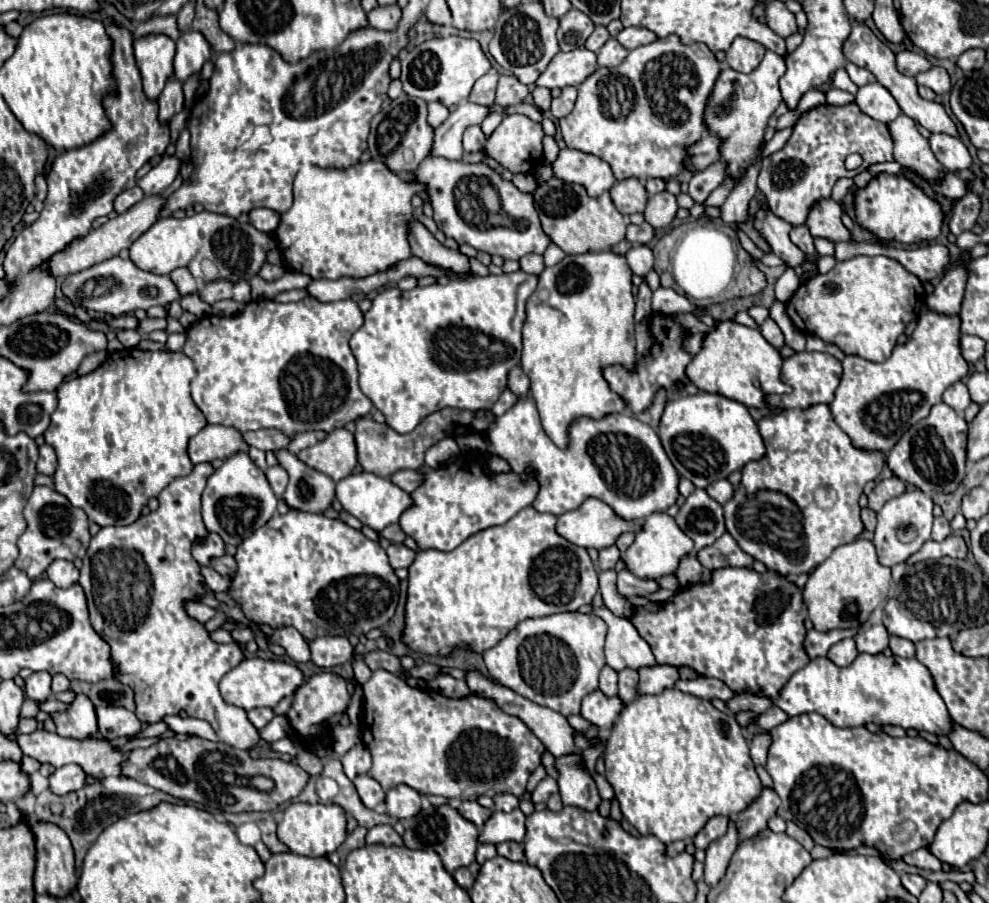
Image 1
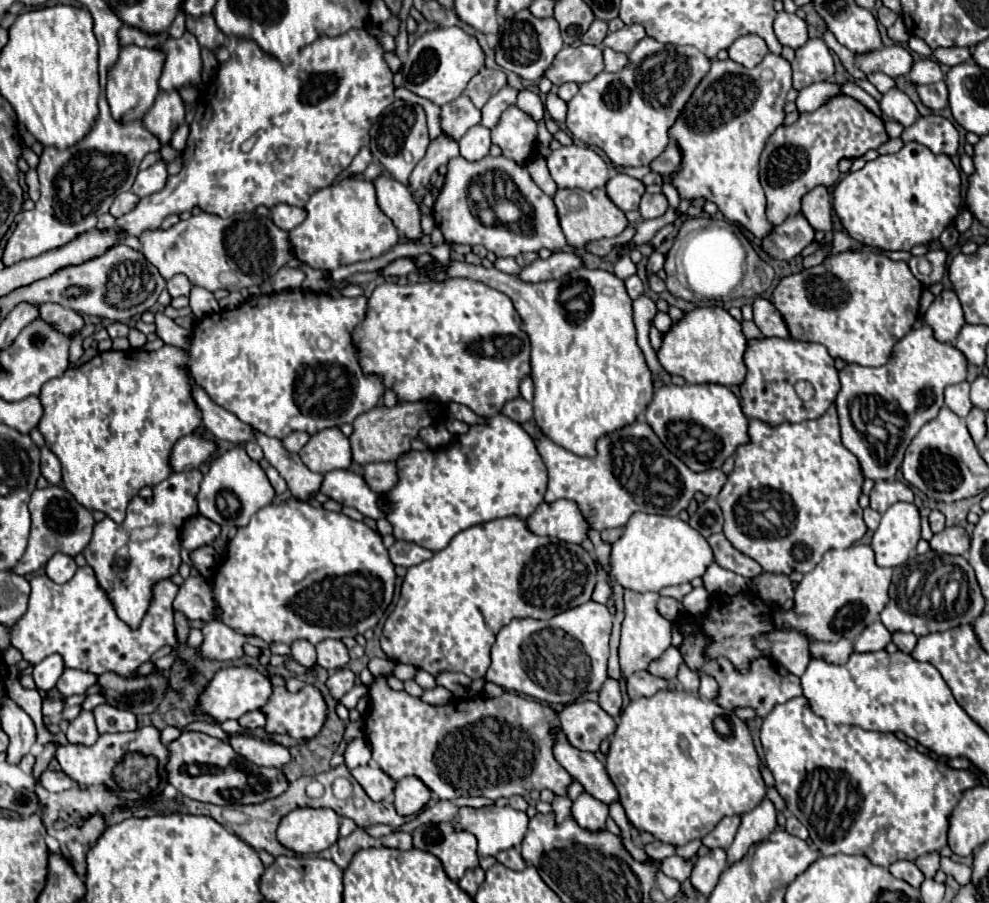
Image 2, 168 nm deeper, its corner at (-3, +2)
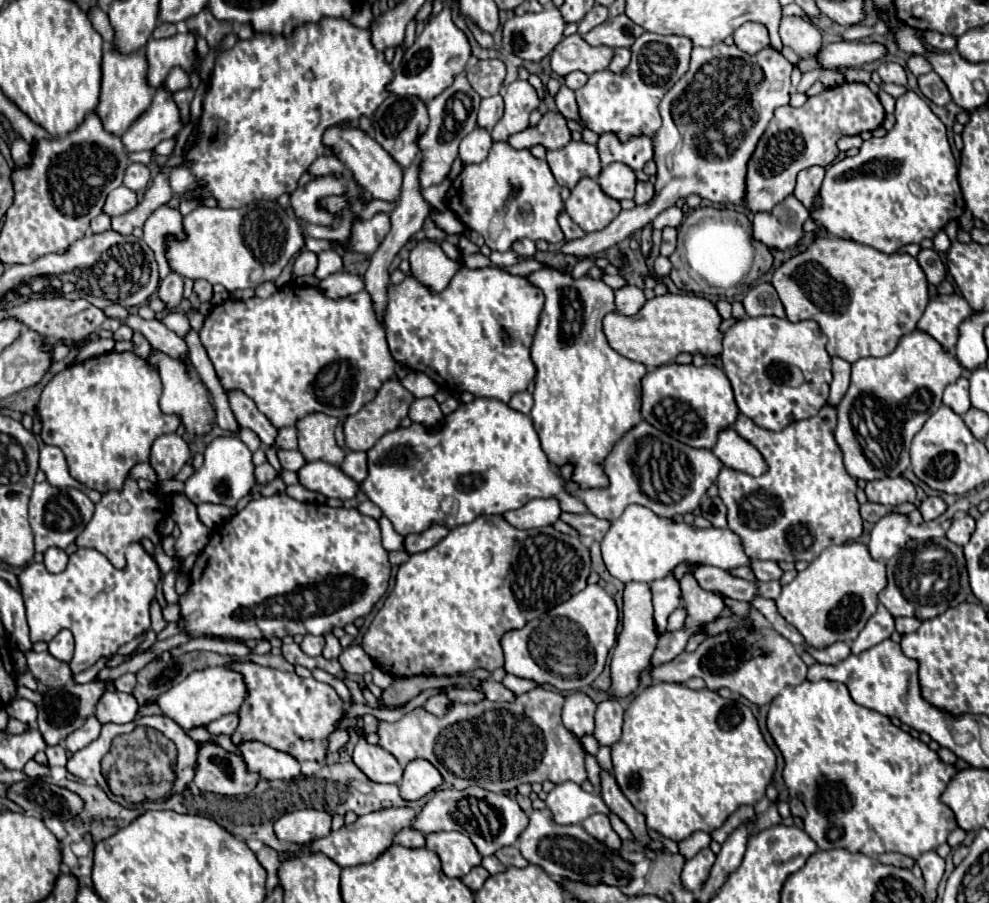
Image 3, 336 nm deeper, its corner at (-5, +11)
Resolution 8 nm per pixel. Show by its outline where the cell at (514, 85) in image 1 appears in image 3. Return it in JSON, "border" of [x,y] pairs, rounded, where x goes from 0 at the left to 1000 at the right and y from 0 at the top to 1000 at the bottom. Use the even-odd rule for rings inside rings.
{"border":[[[508,105],[491,107],[491,110],[487,110],[487,114],[485,114],[483,138],[495,145],[495,143],[506,134],[508,127],[510,127],[510,110],[508,110]]]}

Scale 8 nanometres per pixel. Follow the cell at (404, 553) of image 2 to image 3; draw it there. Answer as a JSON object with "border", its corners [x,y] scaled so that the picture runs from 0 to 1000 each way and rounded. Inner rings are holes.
{"border":[[[437,581],[437,584],[431,586],[429,590],[408,595],[408,608],[411,608],[413,615],[417,615],[417,612],[427,612],[427,610],[437,608],[437,606],[439,606],[443,599],[447,599],[451,592],[453,592],[453,586],[451,586],[451,584],[447,584],[447,581]]]}

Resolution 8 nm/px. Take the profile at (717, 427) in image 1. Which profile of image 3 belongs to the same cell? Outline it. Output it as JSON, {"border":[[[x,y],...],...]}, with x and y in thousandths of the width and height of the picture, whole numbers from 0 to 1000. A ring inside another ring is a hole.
{"border":[[[675,402],[649,420],[649,464],[702,497],[720,497],[728,475],[736,475],[748,460],[740,426],[730,409],[720,402],[710,406]]]}

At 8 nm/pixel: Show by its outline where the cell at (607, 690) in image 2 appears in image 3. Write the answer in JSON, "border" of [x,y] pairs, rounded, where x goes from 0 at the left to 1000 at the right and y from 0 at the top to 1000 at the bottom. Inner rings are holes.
{"border":[[[613,774],[605,779],[603,787],[603,810],[601,816],[605,818],[607,825],[621,825],[627,818],[629,812],[629,781],[625,774]]]}

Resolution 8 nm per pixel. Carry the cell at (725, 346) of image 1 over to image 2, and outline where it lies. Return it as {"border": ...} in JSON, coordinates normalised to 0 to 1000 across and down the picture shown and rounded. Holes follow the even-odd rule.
{"border":[[[710,339],[692,346],[690,354],[677,359],[669,370],[669,383],[663,394],[671,410],[690,416],[696,425],[720,423],[746,427],[750,414],[754,414],[754,405],[750,405],[750,388],[754,388],[754,372],[750,370],[748,357],[728,339]]]}

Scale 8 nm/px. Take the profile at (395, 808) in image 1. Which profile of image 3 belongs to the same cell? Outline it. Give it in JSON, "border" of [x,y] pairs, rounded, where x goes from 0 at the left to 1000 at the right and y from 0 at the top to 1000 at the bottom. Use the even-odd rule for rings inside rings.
{"border":[[[419,841],[411,847],[404,867],[404,880],[411,887],[423,887],[447,869],[447,858],[431,841]]]}

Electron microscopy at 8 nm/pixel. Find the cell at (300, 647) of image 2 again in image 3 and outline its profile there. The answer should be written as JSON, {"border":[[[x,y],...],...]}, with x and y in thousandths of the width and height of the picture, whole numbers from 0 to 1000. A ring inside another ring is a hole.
{"border":[[[307,703],[307,708],[303,710],[303,717],[309,725],[324,725],[328,719],[328,705],[320,705],[320,703]]]}

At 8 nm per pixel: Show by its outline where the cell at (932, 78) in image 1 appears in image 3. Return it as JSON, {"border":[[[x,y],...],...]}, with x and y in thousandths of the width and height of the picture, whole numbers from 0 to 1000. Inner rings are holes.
{"border":[[[920,61],[920,65],[918,65],[918,76],[922,79],[922,83],[930,85],[930,83],[934,83],[934,81],[940,81],[940,79],[942,79],[942,72],[940,72],[940,68],[938,68],[936,63],[932,63],[932,61]]]}

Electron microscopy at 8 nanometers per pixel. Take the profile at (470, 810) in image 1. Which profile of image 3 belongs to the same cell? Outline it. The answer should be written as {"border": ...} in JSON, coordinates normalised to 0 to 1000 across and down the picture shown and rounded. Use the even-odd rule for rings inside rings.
{"border":[[[404,894],[404,896],[386,896],[386,898],[378,898],[378,900],[372,900],[372,903],[366,903],[366,905],[362,905],[360,911],[348,914],[346,918],[336,920],[332,927],[315,931],[313,934],[313,942],[324,942],[324,945],[332,947],[344,960],[376,956],[384,945],[388,945],[394,938],[396,927],[404,918],[417,914],[417,905],[421,905],[421,900],[425,900],[425,896]]]}

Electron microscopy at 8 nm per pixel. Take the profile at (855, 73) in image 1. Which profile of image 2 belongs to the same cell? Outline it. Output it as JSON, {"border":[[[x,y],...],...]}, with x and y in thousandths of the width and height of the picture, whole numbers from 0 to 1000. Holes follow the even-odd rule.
{"border":[[[884,80],[884,82],[878,82],[878,89],[892,102],[892,104],[896,104],[900,97],[904,97],[906,95],[906,91],[904,91],[904,86],[900,86],[900,84],[896,84],[896,82],[892,82],[892,80]]]}

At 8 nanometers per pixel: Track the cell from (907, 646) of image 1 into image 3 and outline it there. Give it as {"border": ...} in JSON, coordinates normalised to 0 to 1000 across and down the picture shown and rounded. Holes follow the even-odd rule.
{"border":[[[906,683],[906,699],[910,703],[924,701],[930,694],[930,688],[926,683]]]}

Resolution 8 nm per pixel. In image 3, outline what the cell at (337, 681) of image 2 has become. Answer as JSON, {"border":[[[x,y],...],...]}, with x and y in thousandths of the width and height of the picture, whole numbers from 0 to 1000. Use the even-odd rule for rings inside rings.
{"border":[[[354,714],[346,721],[344,725],[344,736],[352,748],[368,748],[370,743],[378,741],[378,732],[368,723],[366,717],[362,714]]]}

